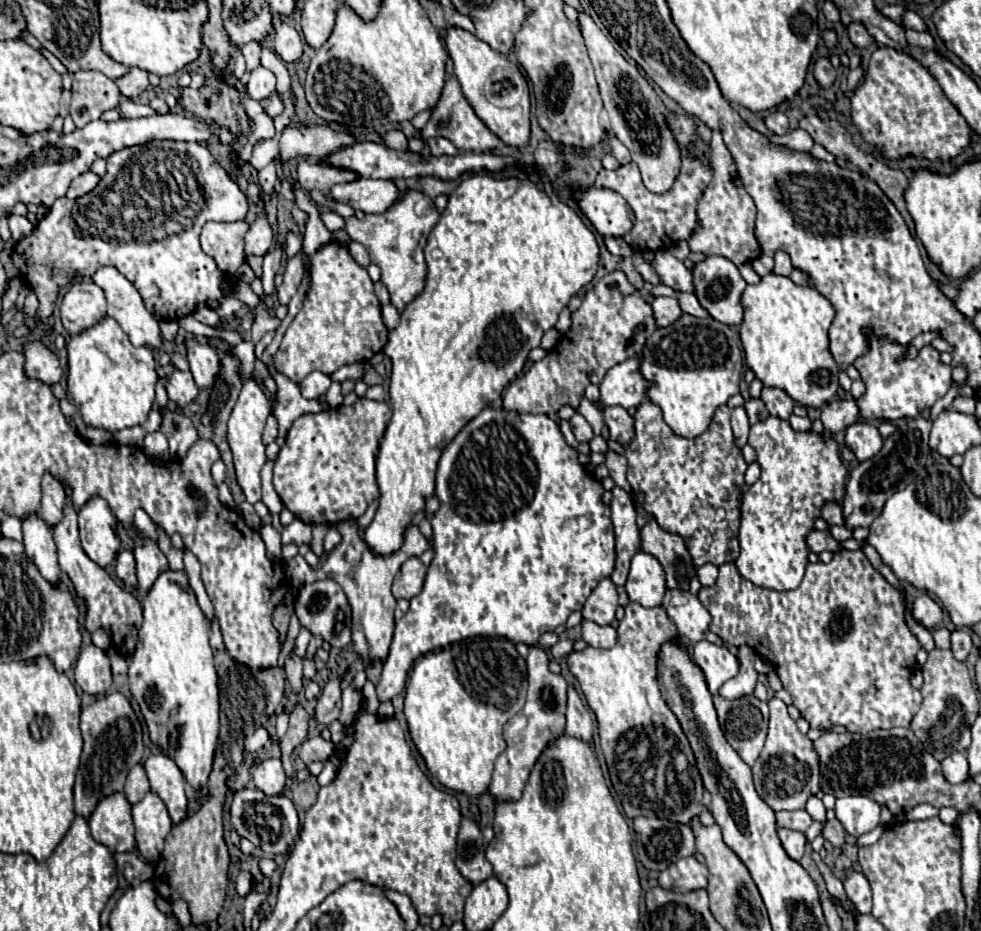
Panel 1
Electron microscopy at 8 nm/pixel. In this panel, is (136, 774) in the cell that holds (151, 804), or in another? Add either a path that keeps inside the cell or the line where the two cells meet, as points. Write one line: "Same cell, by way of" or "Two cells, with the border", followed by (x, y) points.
Two cells, with the border (132, 805), (137, 804), (137, 802), (139, 802), (139, 800), (142, 800), (145, 797), (145, 794), (148, 794), (150, 791)

